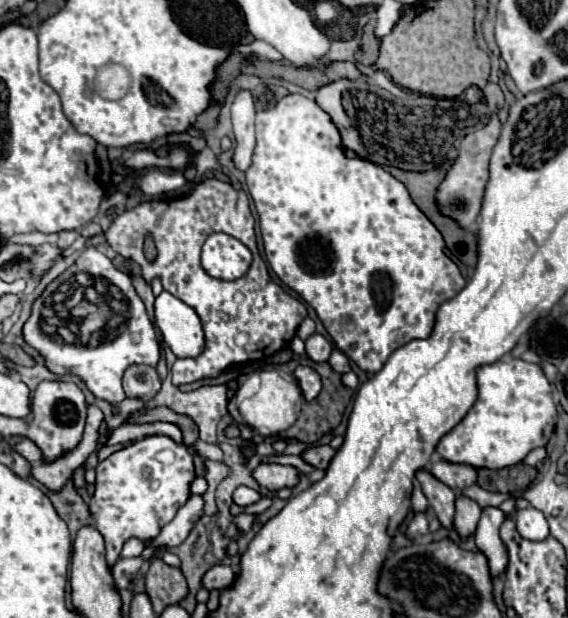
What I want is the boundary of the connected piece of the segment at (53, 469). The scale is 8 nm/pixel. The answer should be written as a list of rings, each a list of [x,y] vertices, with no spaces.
[[[89,405],[87,407],[87,425],[81,443],[67,455],[59,457],[57,461],[51,463],[35,463],[31,467],[31,475],[41,481],[49,491],[59,493],[65,483],[71,479],[71,473],[83,465],[83,461],[97,449],[97,439],[99,439],[99,425],[103,421],[103,413],[99,407]]]

